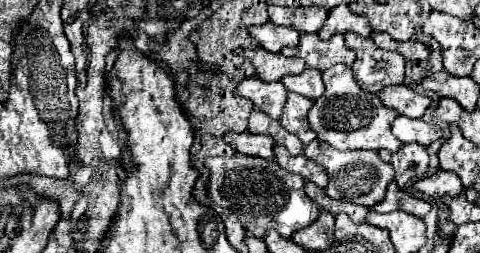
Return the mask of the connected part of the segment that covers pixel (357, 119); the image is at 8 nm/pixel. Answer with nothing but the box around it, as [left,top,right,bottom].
[308,64,402,152]

